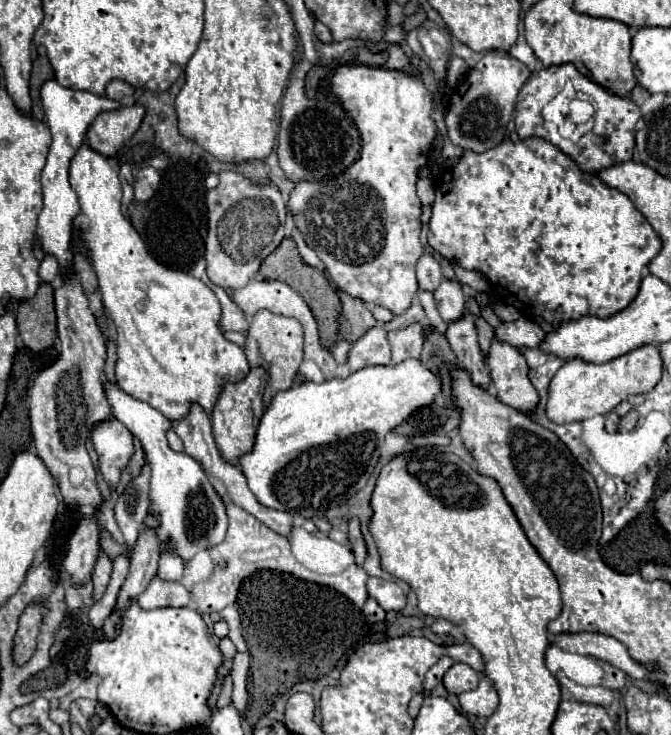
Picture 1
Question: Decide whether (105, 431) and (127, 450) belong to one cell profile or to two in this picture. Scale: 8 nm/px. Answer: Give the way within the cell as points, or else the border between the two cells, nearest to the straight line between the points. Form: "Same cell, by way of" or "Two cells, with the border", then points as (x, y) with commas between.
Same cell, by way of (114, 443)

